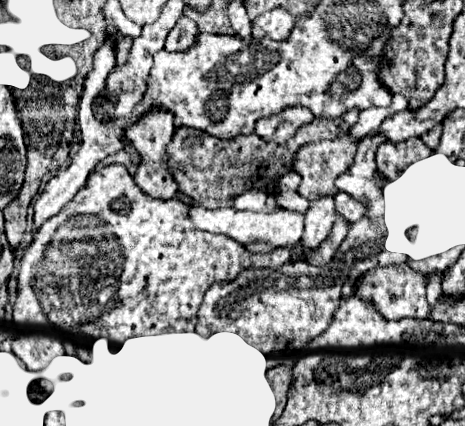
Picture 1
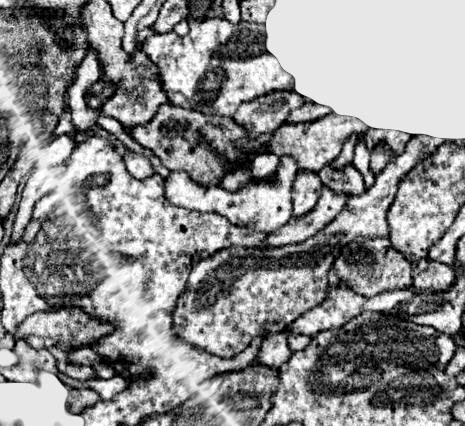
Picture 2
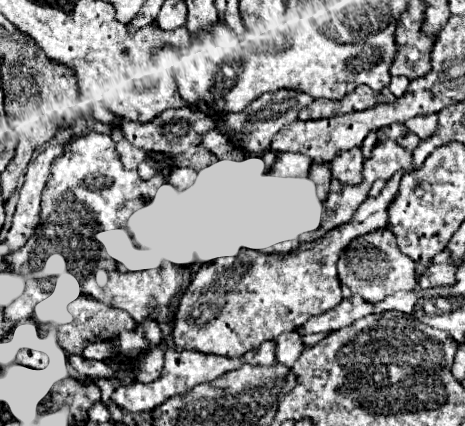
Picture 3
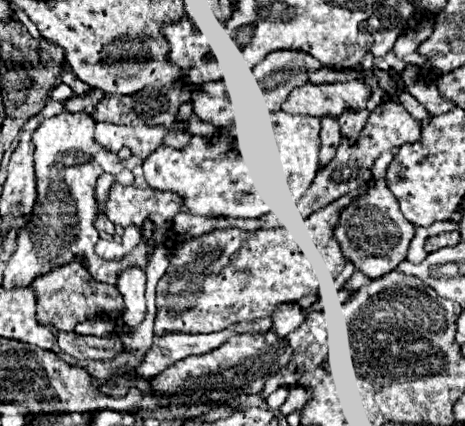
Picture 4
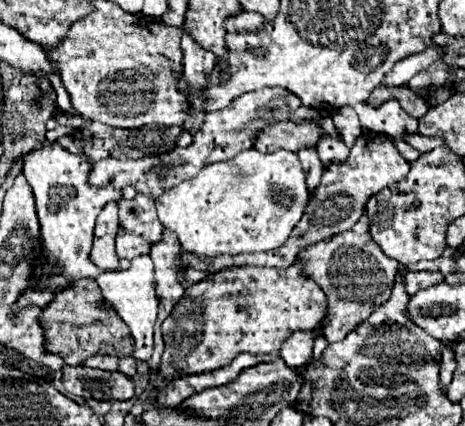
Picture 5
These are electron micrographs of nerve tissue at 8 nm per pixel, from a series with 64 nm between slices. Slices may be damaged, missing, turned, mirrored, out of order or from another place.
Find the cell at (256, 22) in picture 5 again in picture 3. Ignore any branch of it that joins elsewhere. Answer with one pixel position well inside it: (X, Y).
(233, 18)

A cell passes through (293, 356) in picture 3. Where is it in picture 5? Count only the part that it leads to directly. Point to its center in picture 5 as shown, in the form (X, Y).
(300, 346)

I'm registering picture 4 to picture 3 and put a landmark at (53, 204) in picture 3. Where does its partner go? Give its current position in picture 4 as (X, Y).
(43, 181)

